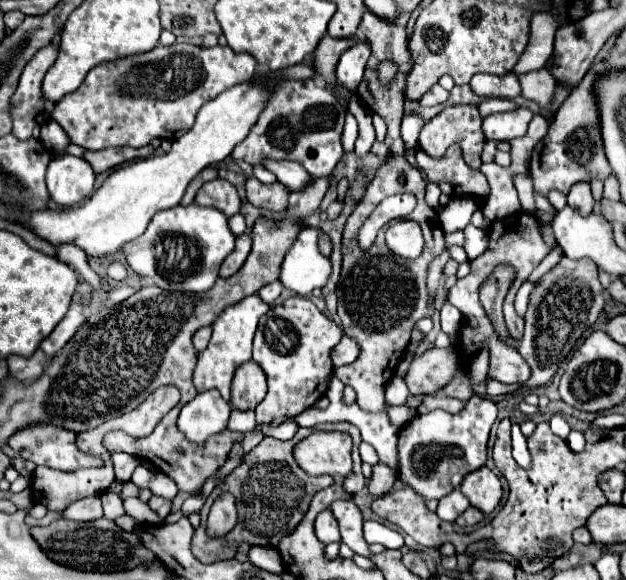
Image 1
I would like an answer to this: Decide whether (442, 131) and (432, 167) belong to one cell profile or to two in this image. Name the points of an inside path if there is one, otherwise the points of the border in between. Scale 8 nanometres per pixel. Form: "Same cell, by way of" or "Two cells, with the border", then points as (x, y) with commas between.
Two cells, with the border (418, 148), (424, 150), (433, 158), (442, 158), (448, 149), (459, 141), (462, 146), (465, 162), (469, 165), (469, 168), (479, 170)

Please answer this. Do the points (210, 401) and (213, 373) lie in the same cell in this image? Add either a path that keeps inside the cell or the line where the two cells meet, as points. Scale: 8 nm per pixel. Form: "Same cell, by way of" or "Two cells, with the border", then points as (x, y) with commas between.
Two cells, with the border (198, 393), (216, 389), (216, 391), (219, 391), (221, 393), (221, 396), (226, 401), (230, 401)

